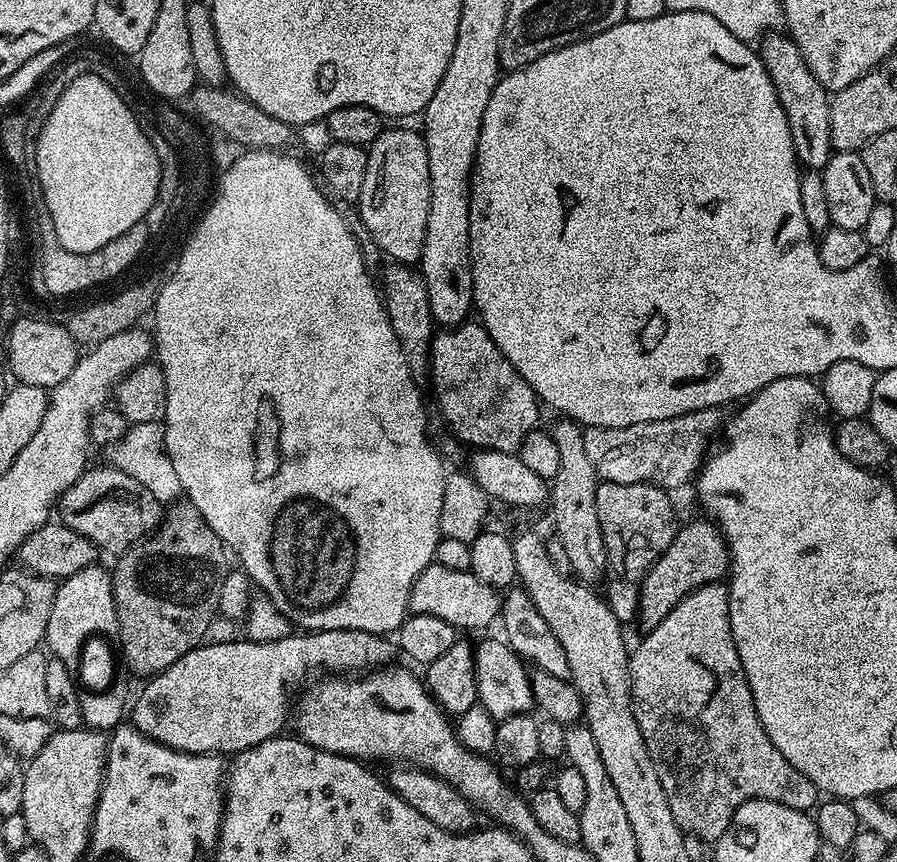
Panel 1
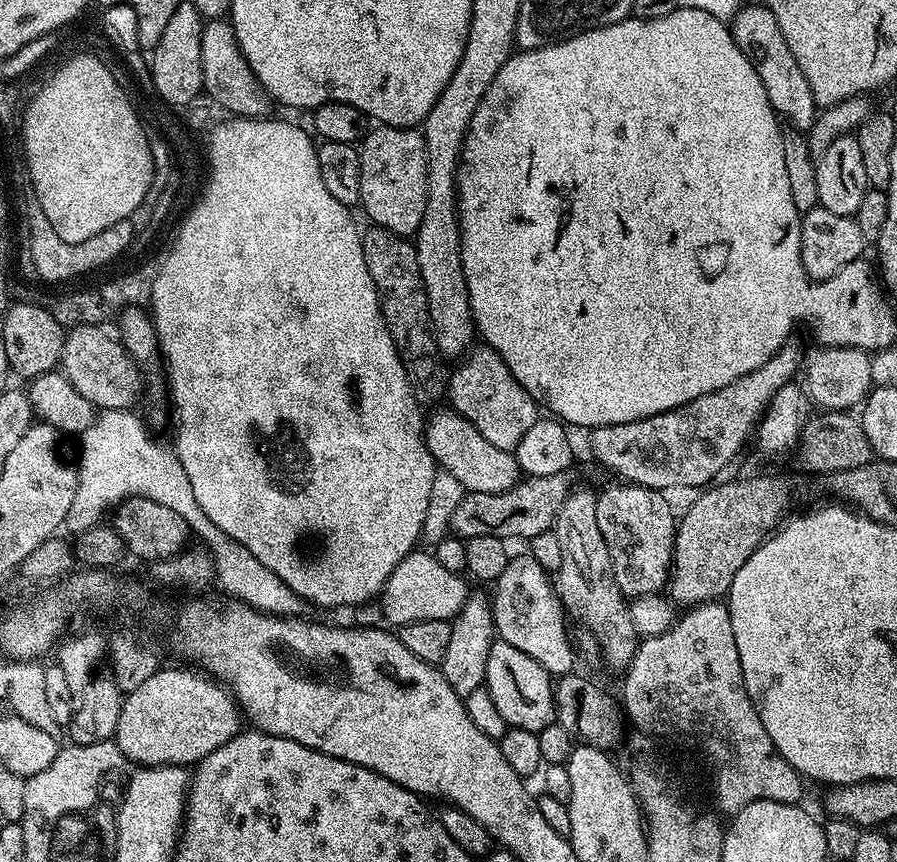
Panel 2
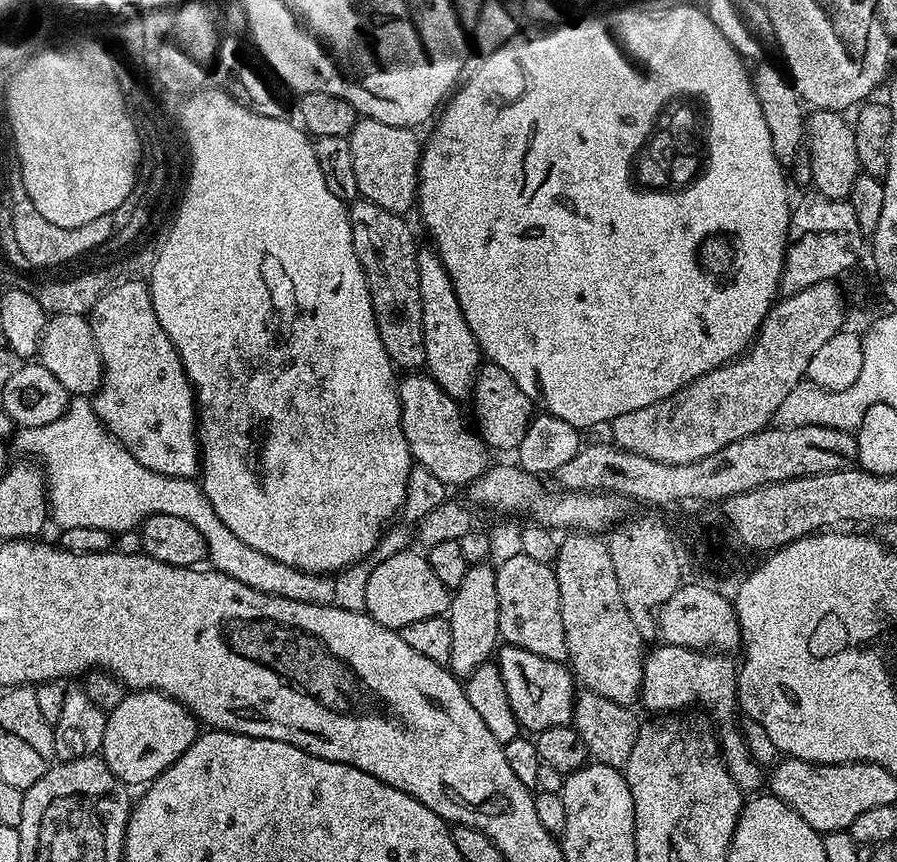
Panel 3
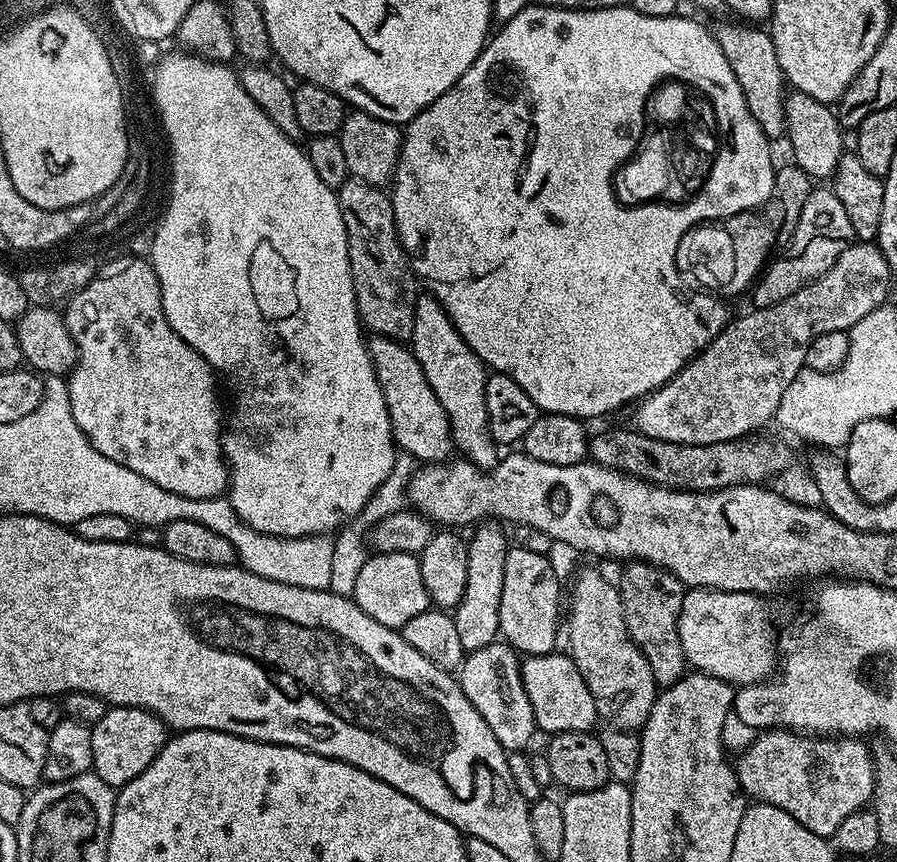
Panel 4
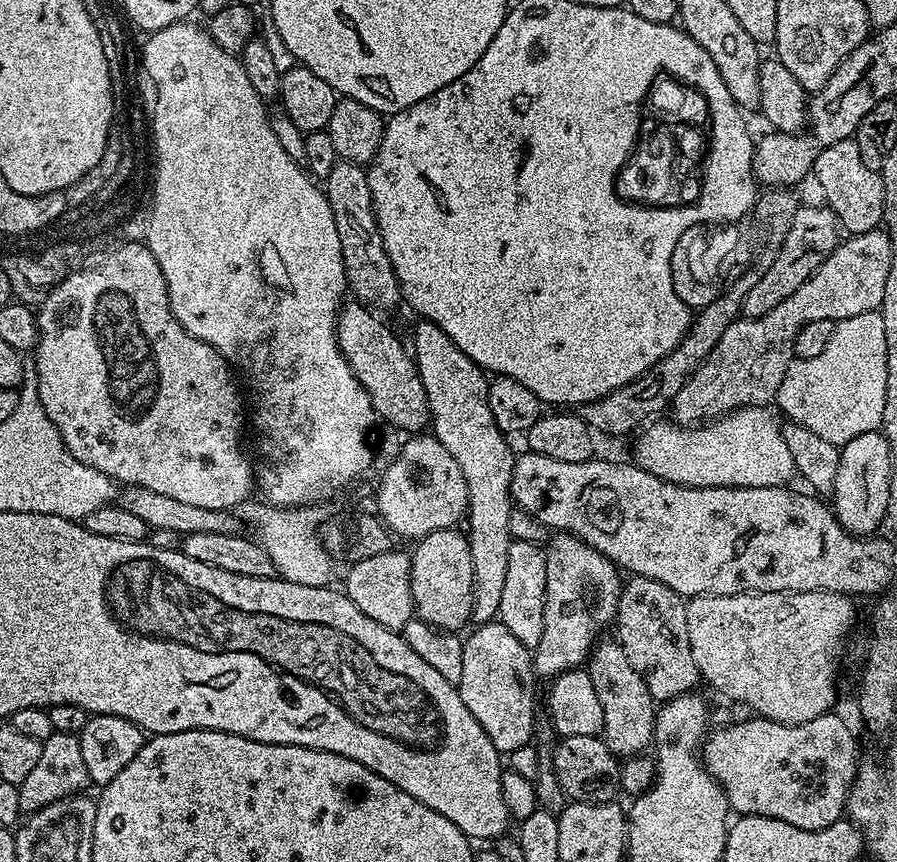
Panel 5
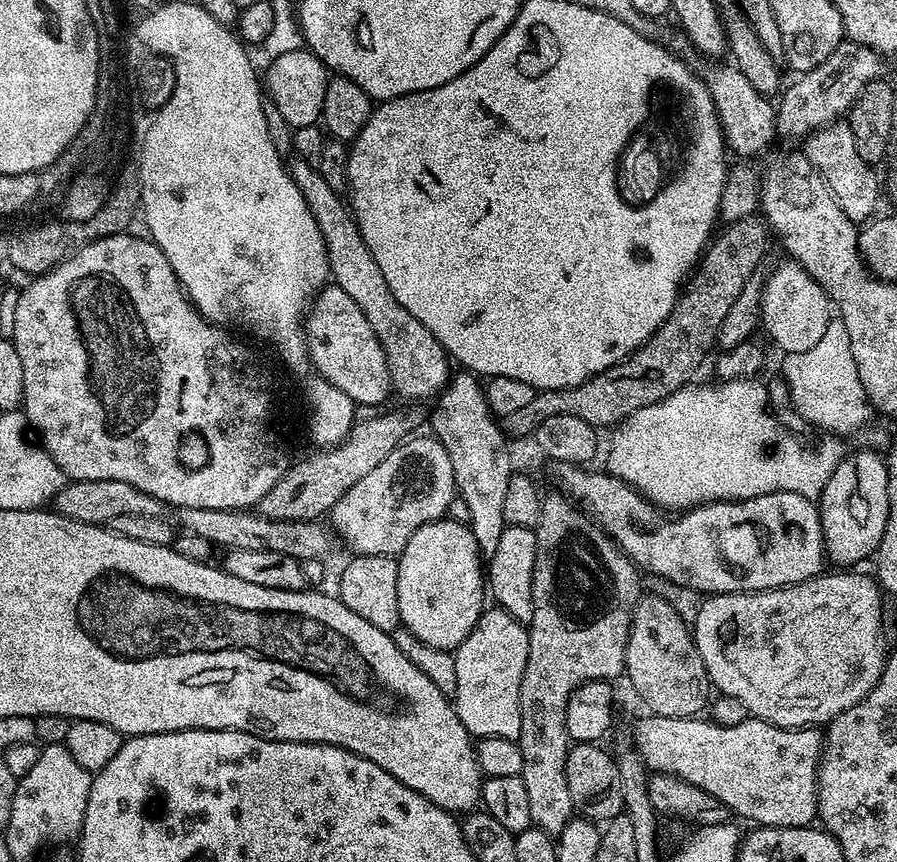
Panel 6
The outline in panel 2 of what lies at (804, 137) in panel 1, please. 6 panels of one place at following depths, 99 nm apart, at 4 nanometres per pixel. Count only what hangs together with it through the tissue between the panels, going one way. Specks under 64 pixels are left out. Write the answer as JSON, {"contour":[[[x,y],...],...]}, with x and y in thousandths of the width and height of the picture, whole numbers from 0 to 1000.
{"contour":[[[839,2],[835,9],[828,9],[816,20],[814,36],[823,58],[827,58],[841,81],[845,81],[845,90],[849,90],[849,100],[854,100],[854,109],[866,136],[889,154],[900,154],[911,137],[912,122],[903,104],[903,95],[899,95],[899,86],[894,86],[890,72],[885,72],[885,63],[881,63],[881,53],[876,53],[867,21],[863,21],[851,3]]]}

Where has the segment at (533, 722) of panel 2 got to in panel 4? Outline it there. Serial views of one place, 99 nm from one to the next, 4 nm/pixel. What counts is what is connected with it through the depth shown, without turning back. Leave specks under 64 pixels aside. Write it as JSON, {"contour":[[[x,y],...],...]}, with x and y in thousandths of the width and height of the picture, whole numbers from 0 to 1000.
{"contour":[[[624,754],[613,755],[608,761],[584,761],[580,781],[586,810],[595,821],[598,843],[603,850],[660,849],[663,846],[667,832],[662,809],[658,806],[649,782],[644,782],[644,773],[640,773],[637,761]]]}

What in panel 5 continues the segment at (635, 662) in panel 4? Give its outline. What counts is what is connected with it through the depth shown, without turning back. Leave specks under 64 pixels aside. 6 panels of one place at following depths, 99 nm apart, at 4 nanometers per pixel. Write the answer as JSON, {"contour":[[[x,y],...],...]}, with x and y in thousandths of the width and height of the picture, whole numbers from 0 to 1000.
{"contour":[[[682,740],[670,741],[660,753],[660,759],[653,767],[653,778],[671,814],[671,856],[676,865],[688,879],[715,876],[728,862],[734,820],[725,800],[720,800],[720,791],[716,791],[716,784],[711,782],[711,777],[707,777],[707,773],[702,773],[693,749]]]}

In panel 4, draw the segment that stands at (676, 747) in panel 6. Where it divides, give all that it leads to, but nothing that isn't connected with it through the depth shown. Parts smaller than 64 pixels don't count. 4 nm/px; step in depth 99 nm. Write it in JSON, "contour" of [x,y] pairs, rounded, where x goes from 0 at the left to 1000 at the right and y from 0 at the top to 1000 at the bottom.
{"contour":[[[862,845],[847,854],[822,882],[818,892],[829,922],[839,929],[867,935],[899,963],[926,972],[948,949],[971,929],[974,889],[969,864],[959,856],[920,856]]]}

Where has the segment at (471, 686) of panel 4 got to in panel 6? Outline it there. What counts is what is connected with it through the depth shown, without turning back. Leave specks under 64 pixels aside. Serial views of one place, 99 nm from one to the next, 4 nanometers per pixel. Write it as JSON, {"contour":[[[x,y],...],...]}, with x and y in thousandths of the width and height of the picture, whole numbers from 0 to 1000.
{"contour":[[[552,703],[541,704],[528,731],[506,753],[506,774],[511,796],[506,816],[515,842],[528,856],[564,856],[579,860],[582,847],[582,782],[589,762],[589,731],[564,708]]]}

